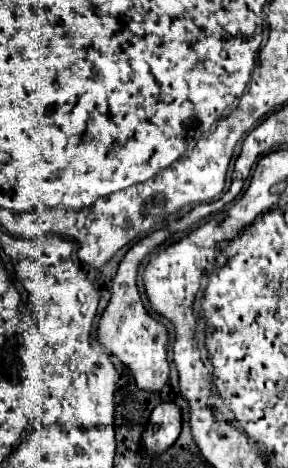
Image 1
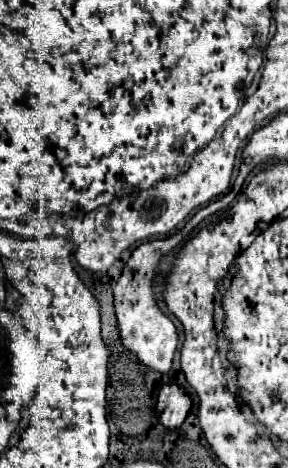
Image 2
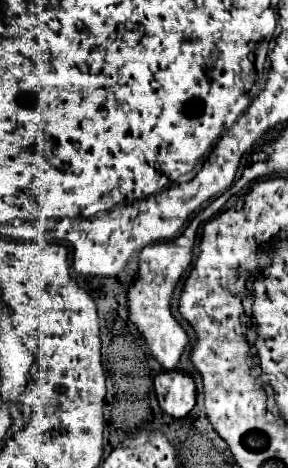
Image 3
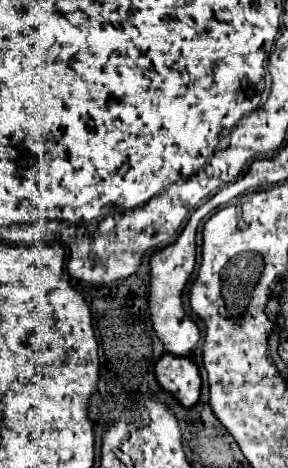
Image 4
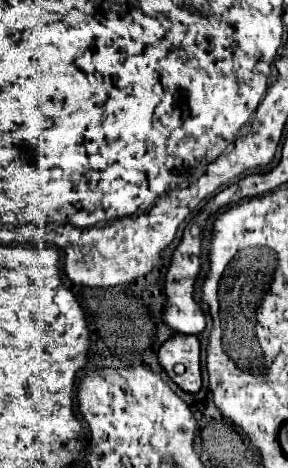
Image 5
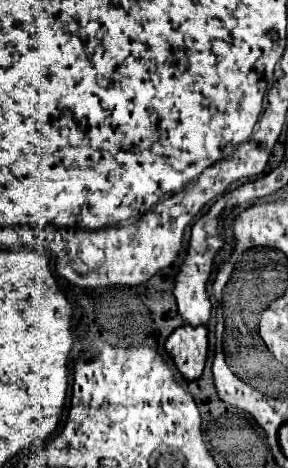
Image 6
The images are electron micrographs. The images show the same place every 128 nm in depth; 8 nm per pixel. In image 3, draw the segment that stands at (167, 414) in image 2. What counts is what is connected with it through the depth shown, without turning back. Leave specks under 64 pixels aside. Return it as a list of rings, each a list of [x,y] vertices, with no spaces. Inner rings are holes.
[[[160,372],[154,380],[160,408],[172,418],[184,418],[196,404],[196,386],[192,376],[182,372]]]

